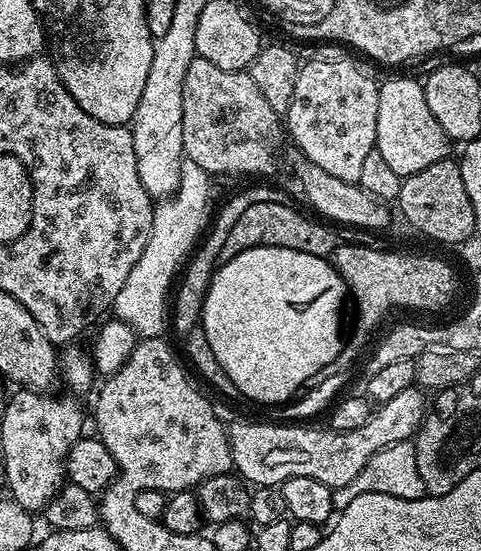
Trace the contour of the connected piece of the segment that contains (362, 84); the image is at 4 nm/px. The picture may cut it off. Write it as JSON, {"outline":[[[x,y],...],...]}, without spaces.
{"outline":[[[350,57],[339,62],[304,61],[299,67],[293,100],[285,115],[286,133],[299,145],[298,153],[317,164],[317,168],[329,172],[329,176],[337,176],[337,180],[358,183],[365,156],[375,149],[378,95],[379,82],[371,79]]]}

